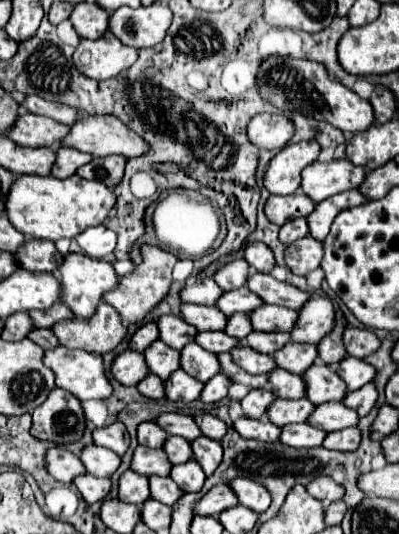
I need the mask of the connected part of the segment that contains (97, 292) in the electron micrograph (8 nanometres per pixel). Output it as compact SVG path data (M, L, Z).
M67 253L63 265L57 269L57 273L59 273L61 285L63 285L63 303L69 305L71 311L79 319L93 317L103 295L113 291L113 287L117 287L117 283L119 283L119 275L115 273L115 269L109 261L93 259L93 257L81 255L81 253Z

